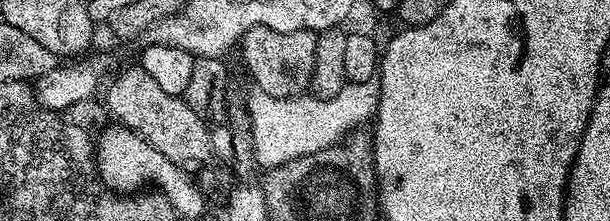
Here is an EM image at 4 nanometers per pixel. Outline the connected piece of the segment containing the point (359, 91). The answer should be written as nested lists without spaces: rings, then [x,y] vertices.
[[[373,80],[371,82],[348,82],[345,84],[338,93],[332,98],[322,98],[319,96],[301,96],[298,98],[275,98],[274,96],[266,96],[266,92],[262,92],[258,89],[251,91],[252,95],[246,99],[246,105],[248,108],[248,119],[252,125],[252,153],[254,155],[254,162],[257,167],[264,166],[263,168],[271,168],[274,166],[281,166],[292,160],[298,160],[302,156],[310,156],[314,152],[322,152],[322,148],[330,148],[344,141],[349,134],[359,131],[360,126],[364,121],[371,119],[376,112],[376,106],[380,102],[380,84],[379,81]]]

